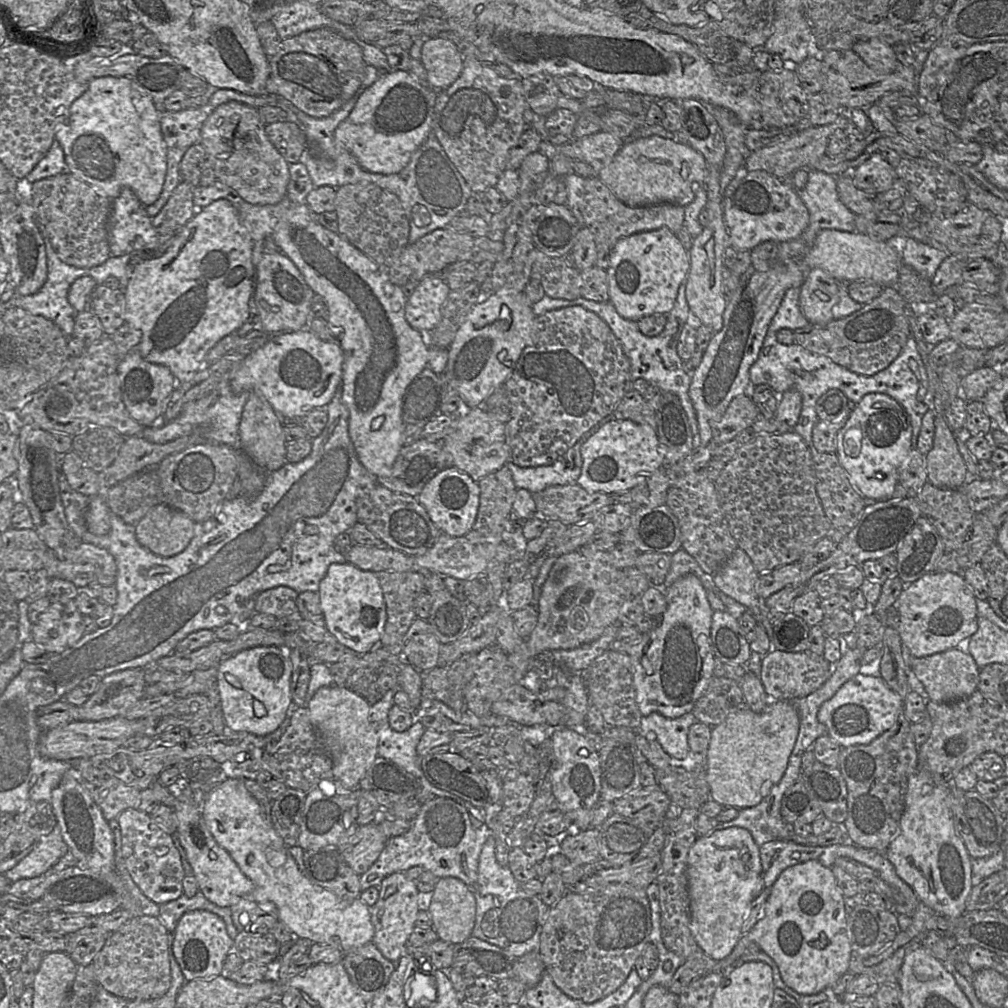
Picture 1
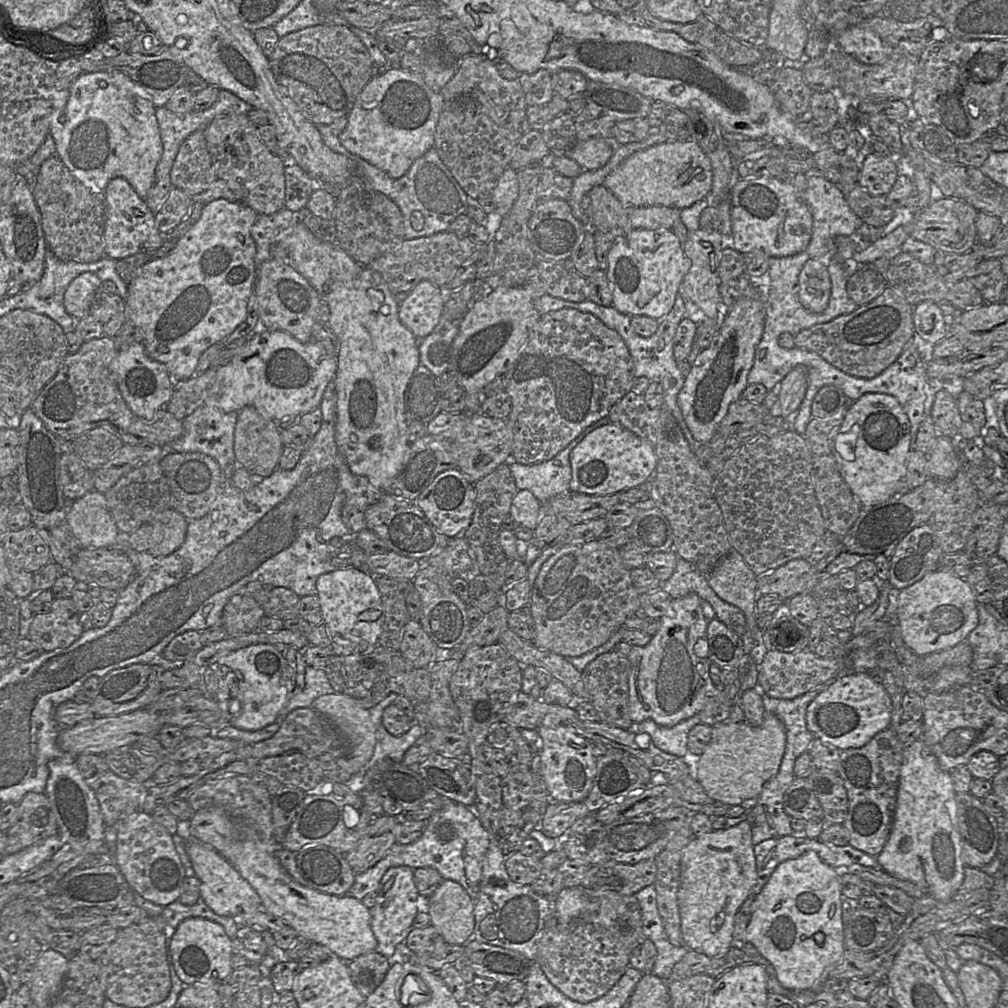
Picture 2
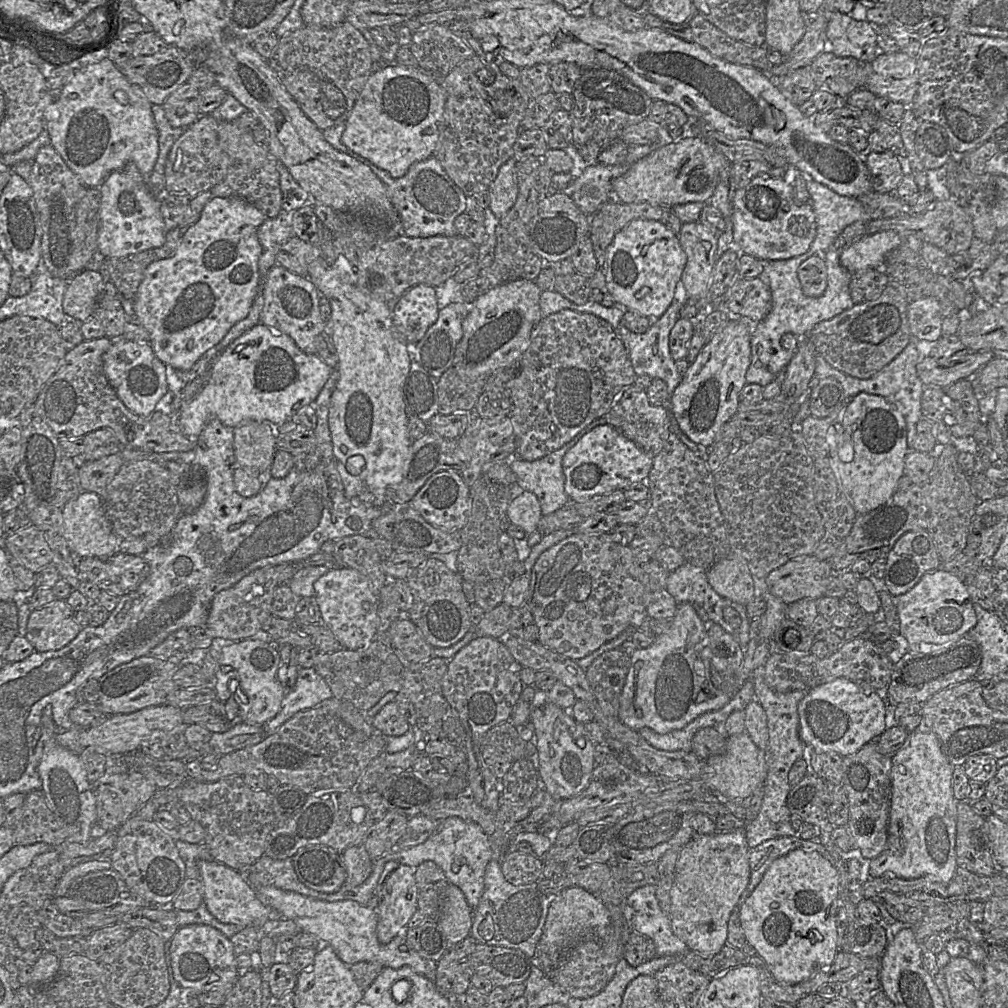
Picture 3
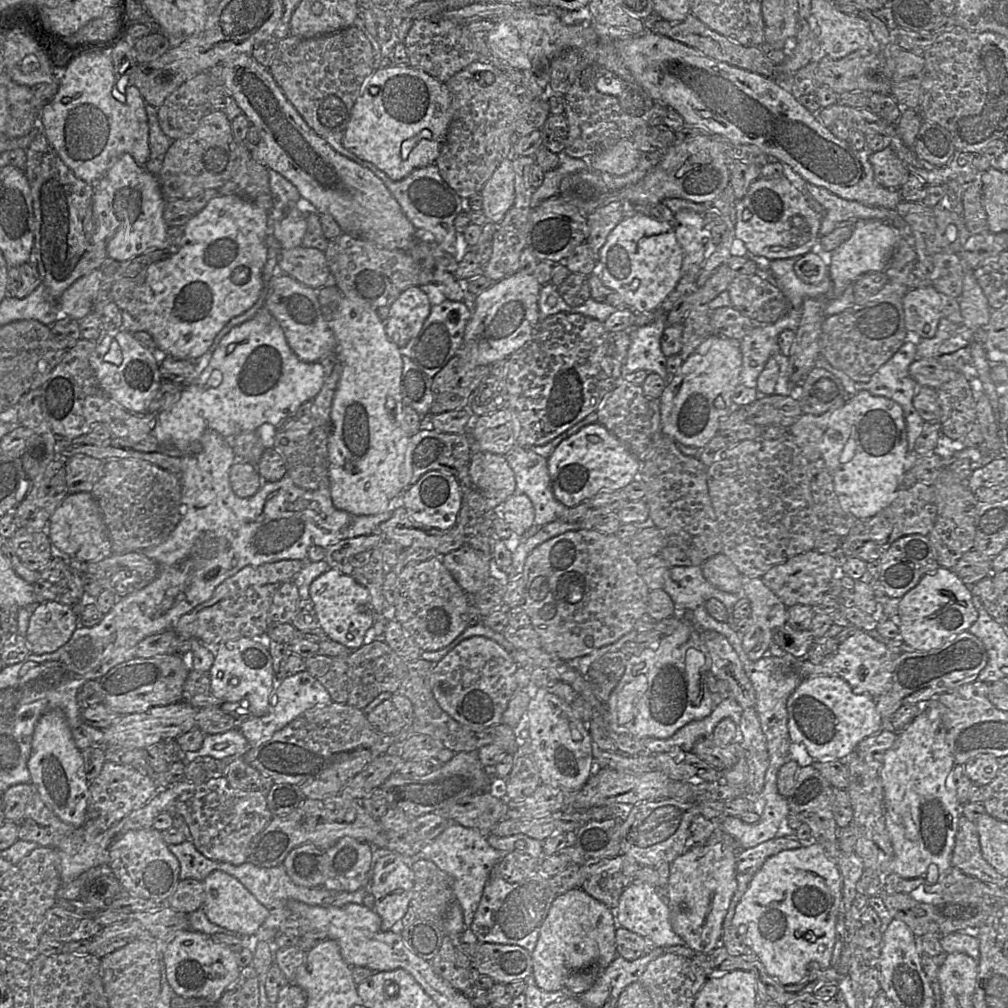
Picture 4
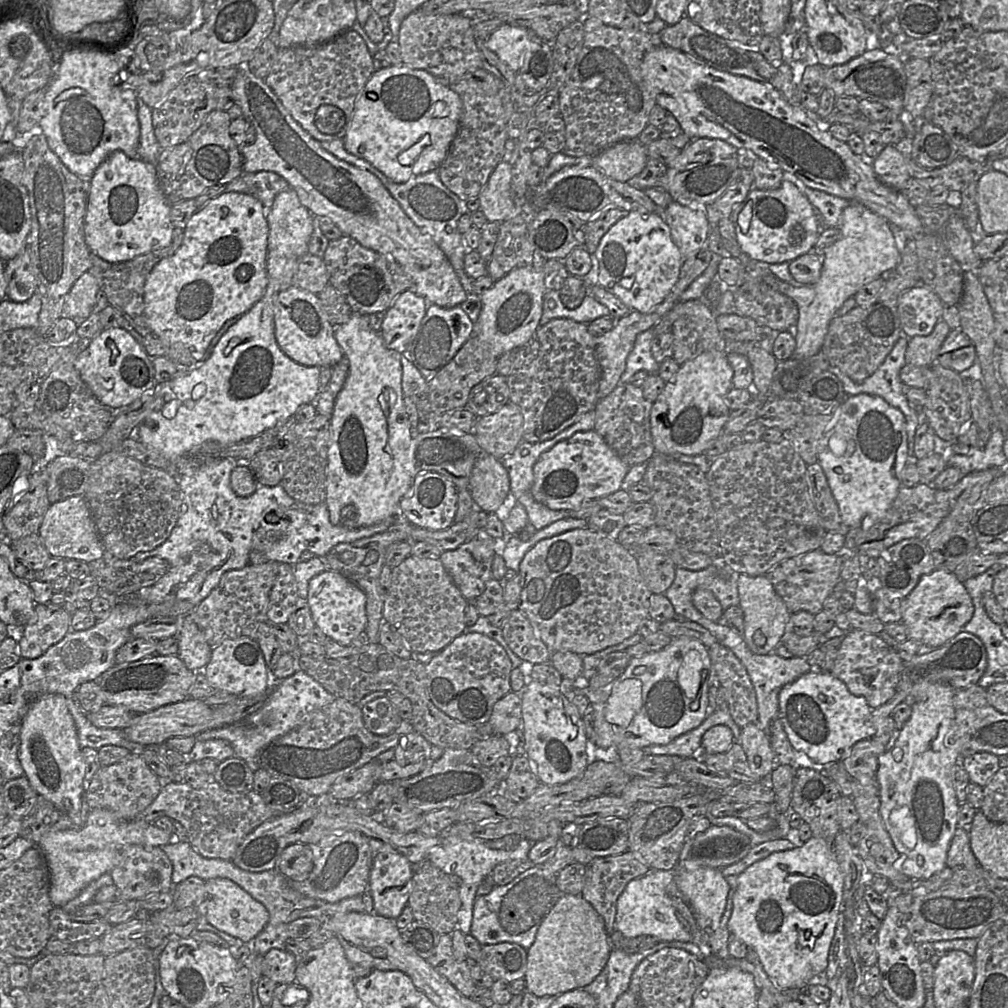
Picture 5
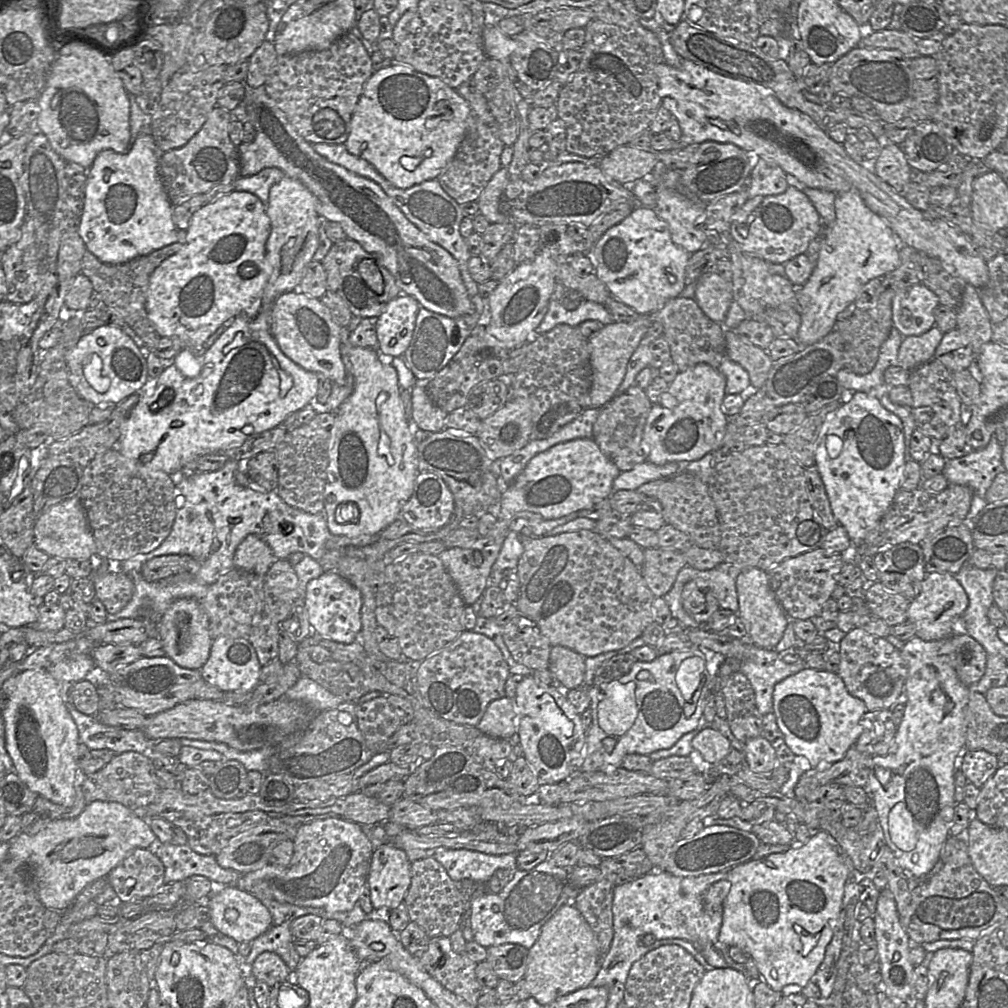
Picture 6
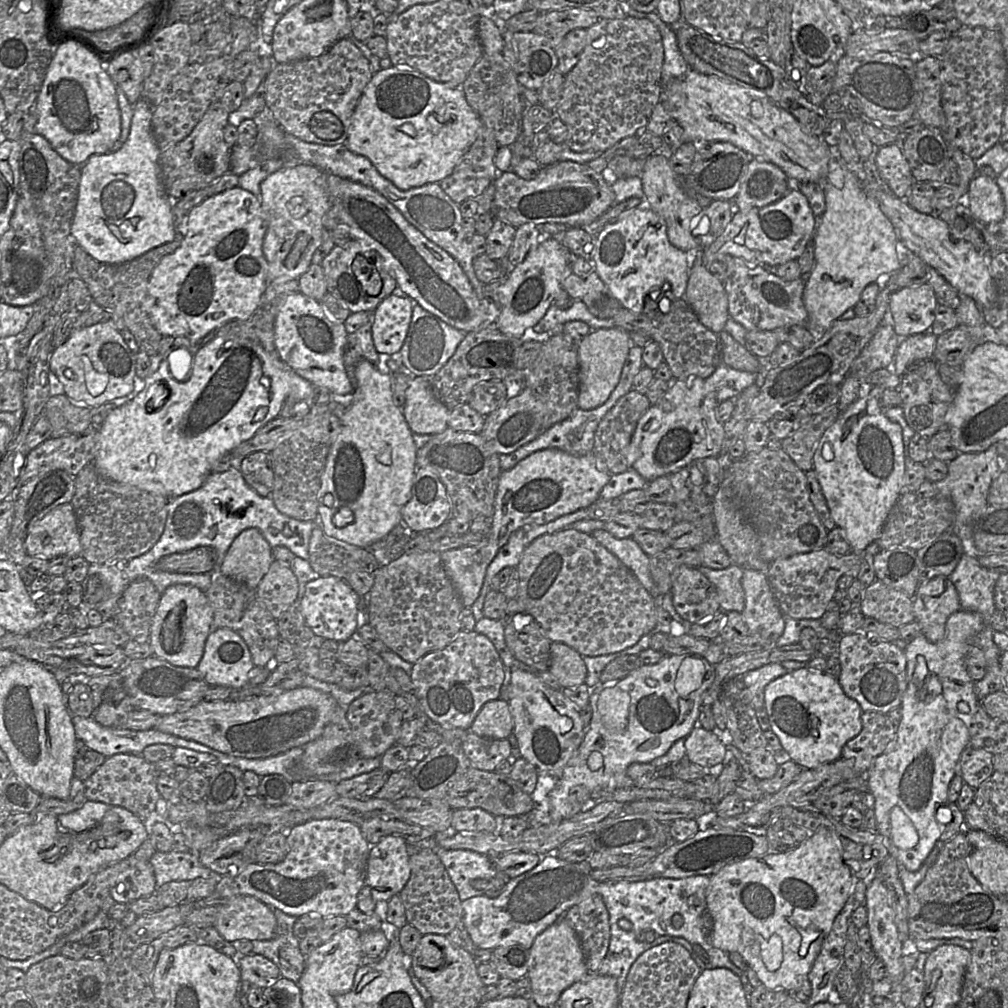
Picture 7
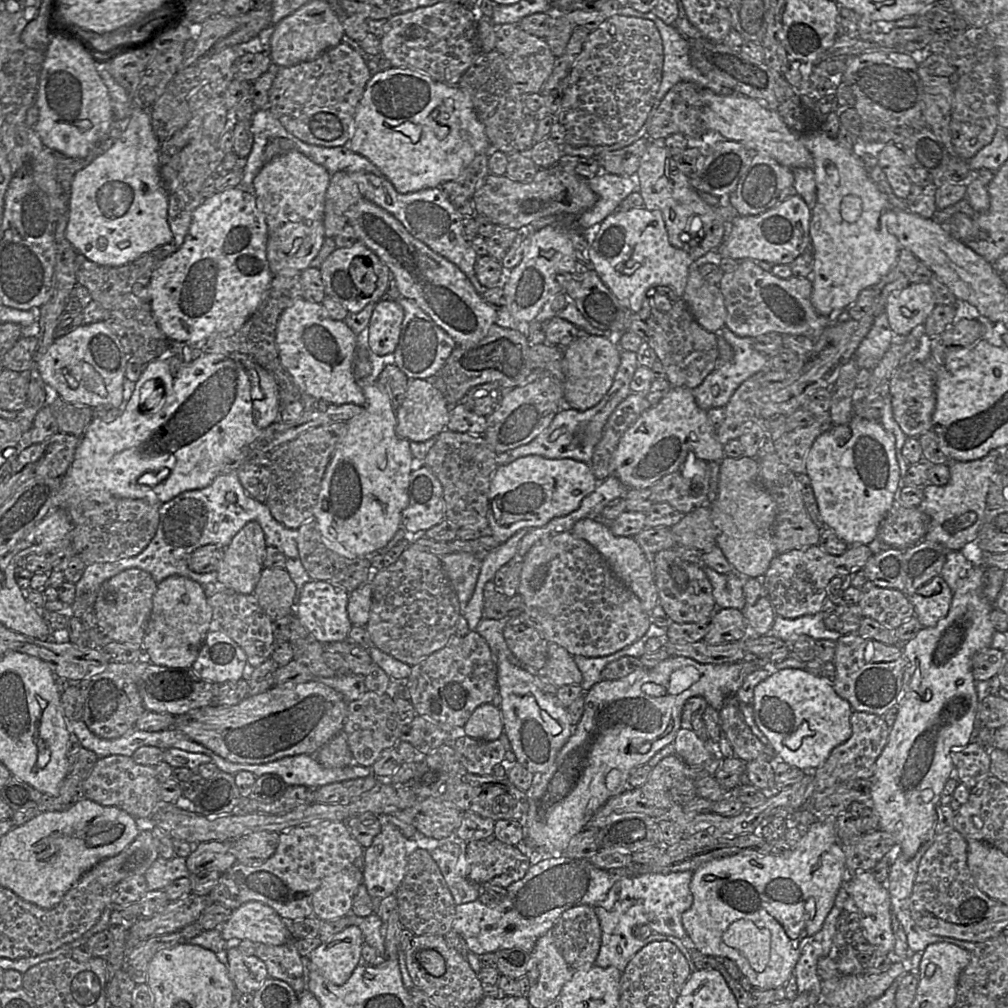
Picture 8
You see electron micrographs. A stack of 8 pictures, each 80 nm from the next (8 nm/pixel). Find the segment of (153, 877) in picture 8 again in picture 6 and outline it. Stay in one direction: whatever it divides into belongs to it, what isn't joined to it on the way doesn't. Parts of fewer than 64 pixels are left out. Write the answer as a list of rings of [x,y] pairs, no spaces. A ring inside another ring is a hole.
[[[157,843],[153,852],[165,867],[164,883],[184,881],[194,875],[205,876],[216,887],[236,886],[242,874],[222,868],[214,855],[201,855],[187,845]]]

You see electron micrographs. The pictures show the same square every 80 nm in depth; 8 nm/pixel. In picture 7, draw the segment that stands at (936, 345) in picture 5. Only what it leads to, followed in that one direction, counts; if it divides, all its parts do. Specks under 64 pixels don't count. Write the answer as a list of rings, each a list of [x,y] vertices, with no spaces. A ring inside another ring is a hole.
[[[931,331],[901,338],[891,366],[893,372],[902,376],[913,364],[932,359],[936,341],[937,336]]]

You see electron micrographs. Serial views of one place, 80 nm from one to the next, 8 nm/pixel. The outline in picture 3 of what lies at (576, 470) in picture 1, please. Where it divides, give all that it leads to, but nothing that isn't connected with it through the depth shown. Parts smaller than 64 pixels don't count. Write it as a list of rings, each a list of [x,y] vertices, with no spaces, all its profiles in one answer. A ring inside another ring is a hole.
[[[604,417],[597,418],[583,428],[572,440],[563,445],[560,449],[548,454],[547,456],[535,460],[526,461],[516,456],[508,458],[509,466],[516,476],[517,484],[523,491],[529,491],[536,495],[540,503],[542,515],[549,515],[563,507],[570,506],[571,500],[565,493],[565,476],[562,467],[562,460],[567,451],[572,448],[582,436],[598,425],[605,424]]]

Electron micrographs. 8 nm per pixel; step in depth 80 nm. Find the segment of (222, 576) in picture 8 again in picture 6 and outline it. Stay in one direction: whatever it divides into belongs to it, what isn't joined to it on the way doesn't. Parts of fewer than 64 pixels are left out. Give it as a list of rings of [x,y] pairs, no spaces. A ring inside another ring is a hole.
[[[249,534],[238,545],[234,558],[234,568],[265,576],[275,560],[270,547],[257,535]]]

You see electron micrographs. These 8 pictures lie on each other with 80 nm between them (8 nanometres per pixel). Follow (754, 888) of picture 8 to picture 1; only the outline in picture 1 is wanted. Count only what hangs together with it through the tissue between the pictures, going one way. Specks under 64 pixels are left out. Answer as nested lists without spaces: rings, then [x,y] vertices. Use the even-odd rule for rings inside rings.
[[[815,860],[790,866],[771,887],[764,912],[747,934],[776,963],[783,982],[803,995],[823,992],[848,972],[852,950],[844,895],[830,868]]]

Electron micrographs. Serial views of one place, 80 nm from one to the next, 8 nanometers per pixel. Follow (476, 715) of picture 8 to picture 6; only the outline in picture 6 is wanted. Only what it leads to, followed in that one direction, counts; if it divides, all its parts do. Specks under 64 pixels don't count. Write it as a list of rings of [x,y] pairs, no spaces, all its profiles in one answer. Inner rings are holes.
[[[505,696],[490,702],[476,727],[487,736],[509,739],[517,732],[514,700]]]

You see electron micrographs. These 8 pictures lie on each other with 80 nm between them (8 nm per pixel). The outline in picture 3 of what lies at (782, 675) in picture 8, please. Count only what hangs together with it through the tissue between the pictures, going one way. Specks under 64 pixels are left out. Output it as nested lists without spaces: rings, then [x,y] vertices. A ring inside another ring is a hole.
[[[843,677],[810,689],[798,705],[798,714],[799,735],[805,745],[810,746],[815,752],[836,752],[842,757],[855,754],[887,729],[886,704],[882,696],[877,692],[865,694],[855,682]]]

